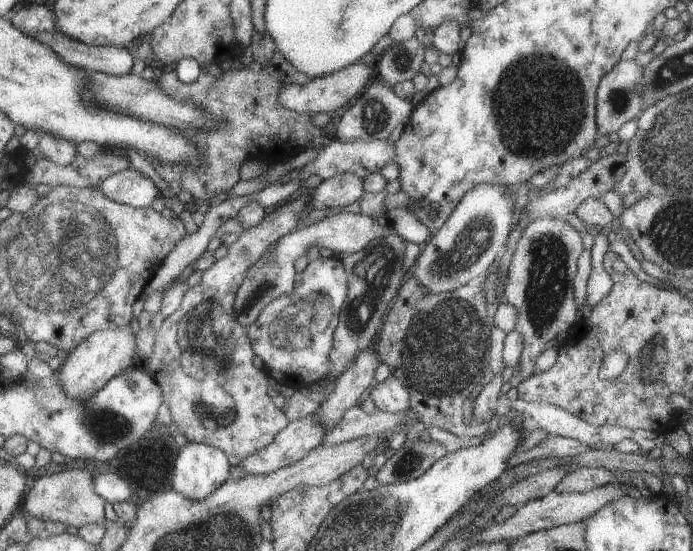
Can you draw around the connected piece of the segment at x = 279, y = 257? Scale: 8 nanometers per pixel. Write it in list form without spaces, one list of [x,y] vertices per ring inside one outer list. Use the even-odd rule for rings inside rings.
[[[339,212],[313,224],[303,223],[300,229],[281,236],[274,245],[271,244],[269,248],[265,248],[263,254],[243,274],[243,280],[233,298],[236,328],[243,329],[249,326],[264,311],[264,308],[268,307],[269,303],[279,296],[292,292],[296,278],[295,261],[305,256],[309,248],[325,247],[333,253],[341,252],[341,254],[349,255],[364,248],[365,244],[372,243],[373,238],[383,236],[390,231],[392,230],[389,230],[385,224],[373,220],[372,217],[363,216],[360,213]]]

